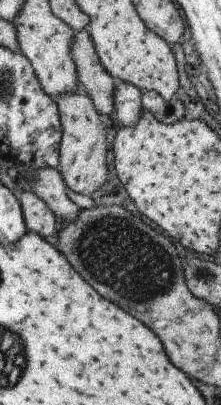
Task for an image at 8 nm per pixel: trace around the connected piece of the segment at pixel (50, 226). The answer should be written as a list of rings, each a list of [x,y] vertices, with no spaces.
[[[21,190],[18,201],[27,231],[34,232],[44,239],[57,229],[57,217],[33,191]]]

